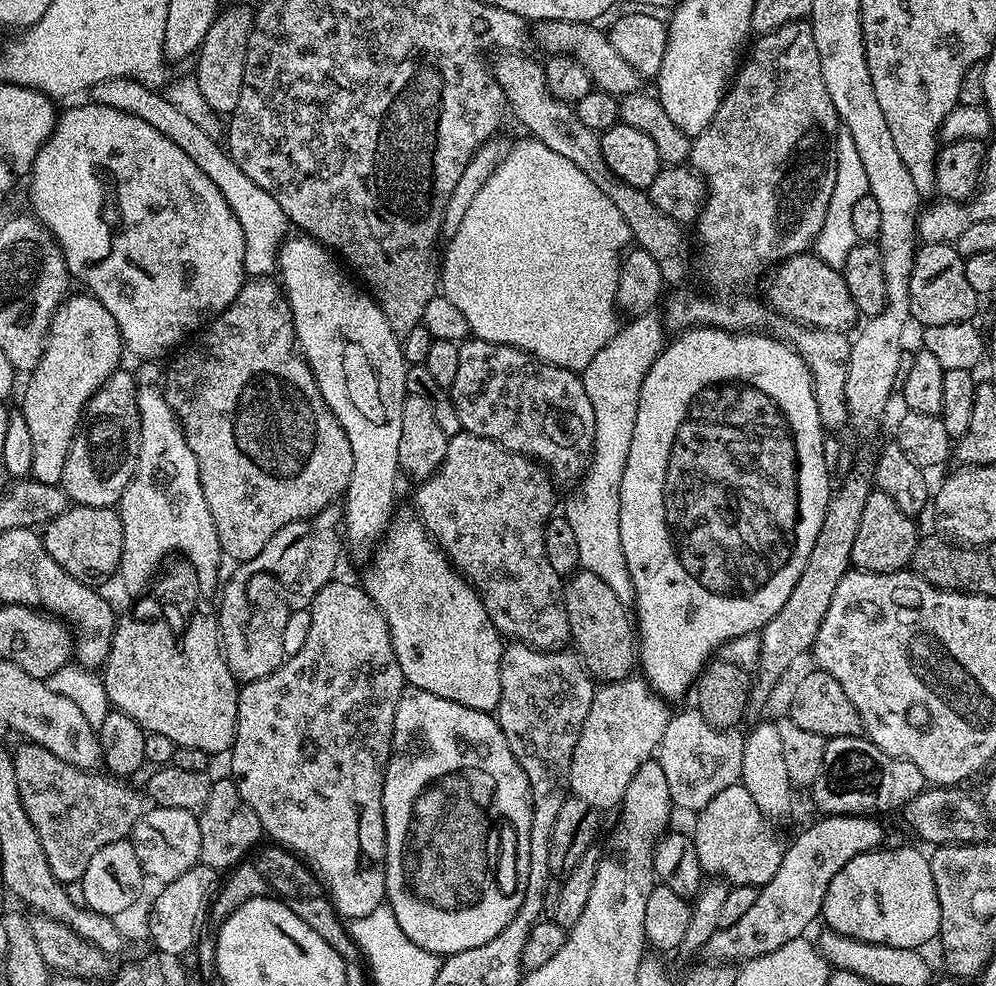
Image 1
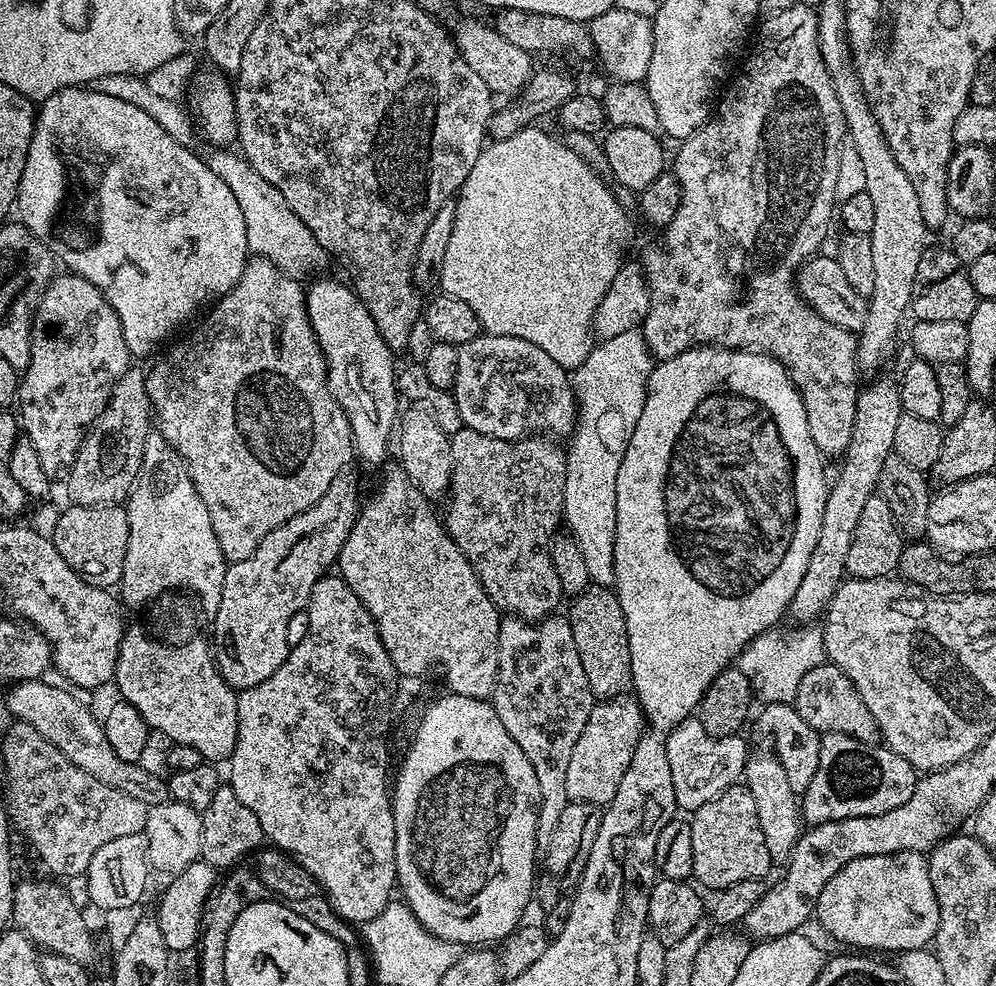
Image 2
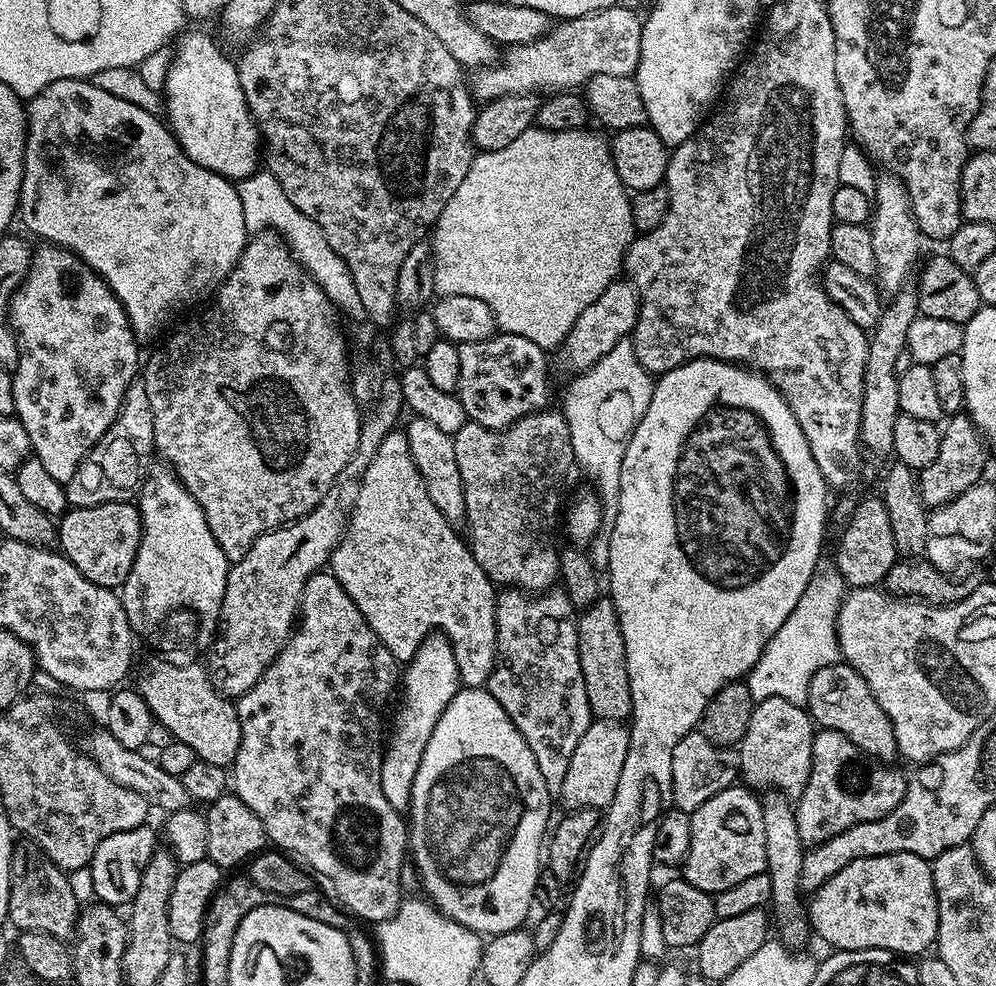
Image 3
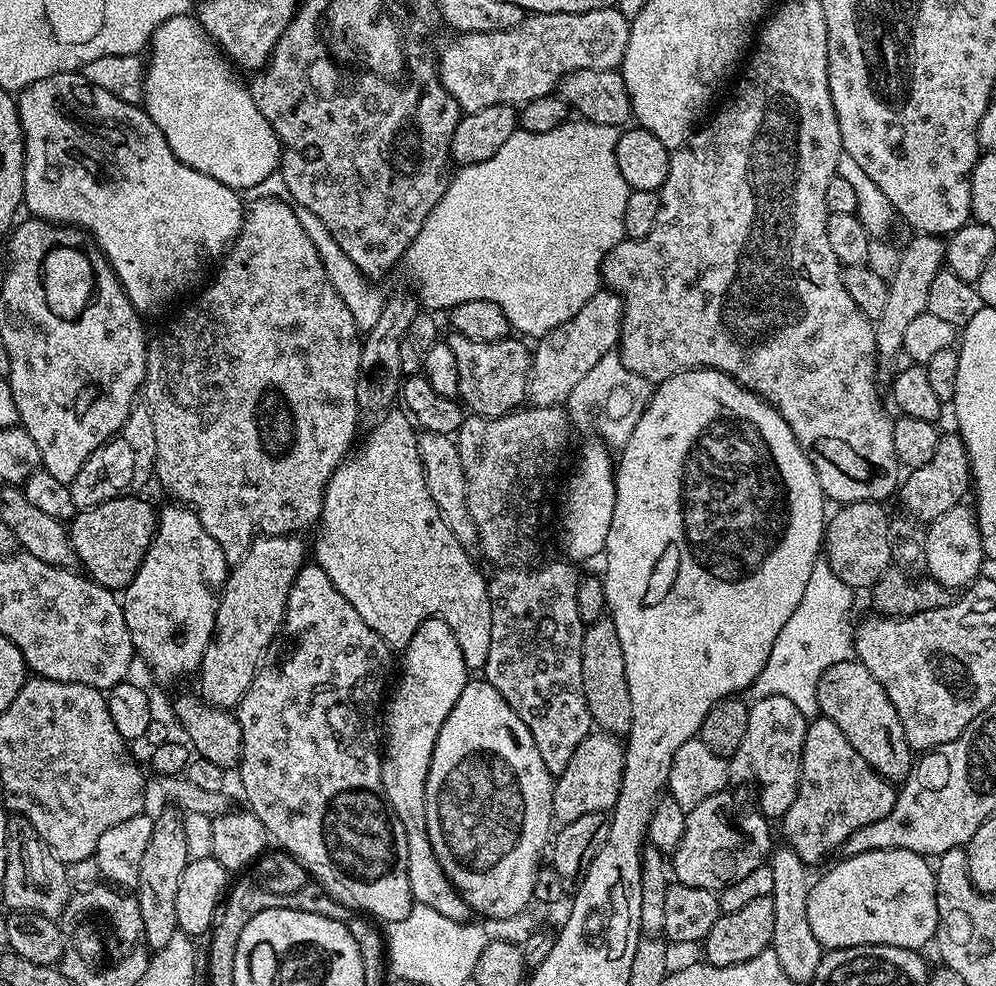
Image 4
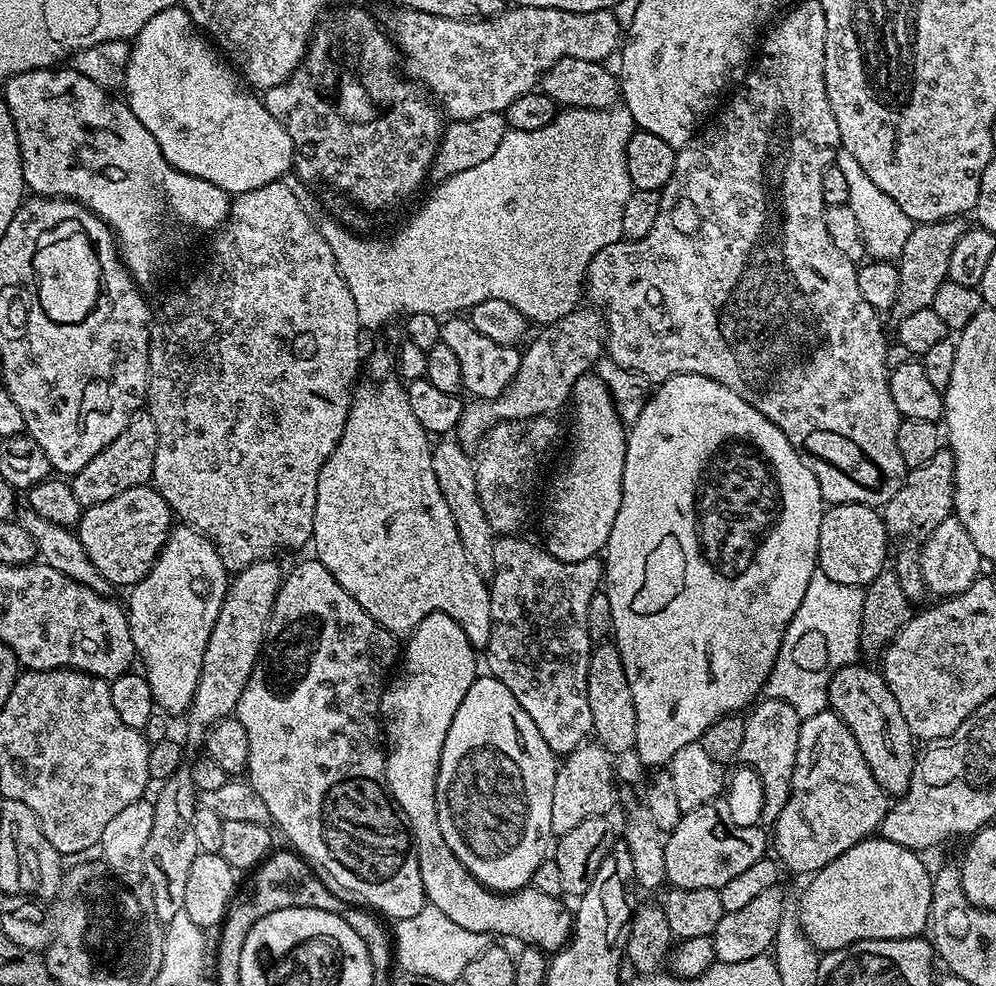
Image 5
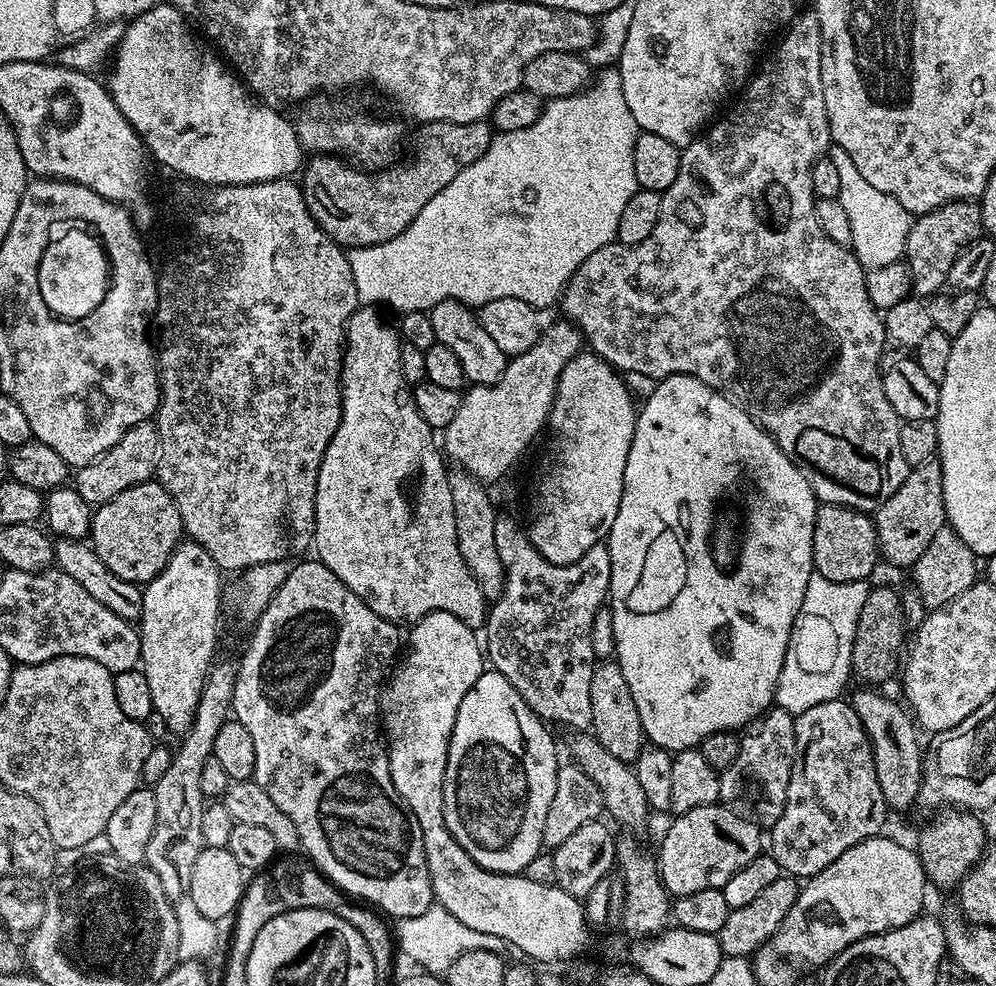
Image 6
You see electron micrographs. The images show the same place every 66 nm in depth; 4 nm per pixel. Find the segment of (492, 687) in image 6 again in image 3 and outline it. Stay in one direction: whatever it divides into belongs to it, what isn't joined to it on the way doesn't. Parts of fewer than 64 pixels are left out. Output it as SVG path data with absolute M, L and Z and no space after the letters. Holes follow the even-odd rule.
M467 686L461 687L460 691L456 693L456 697L450 702L450 706L446 706L446 710L442 710L442 718L438 718L438 724L434 726L430 742L426 742L426 754L422 754L422 762L418 766L418 774L414 774L414 786L412 787L412 799L410 801L410 813L412 812L412 820L410 816L410 860L414 865L415 871L418 873L419 879L424 880L423 895L427 897L433 908L439 909L443 916L449 916L454 922L458 922L462 926L466 926L471 932L479 932L481 937L491 938L509 932L515 928L521 927L525 922L524 919L528 916L528 911L534 908L534 901L536 899L536 883L542 871L542 849L546 844L546 833L549 831L550 823L548 824L548 815L552 812L552 804L554 804L554 797L548 792L546 782L542 778L542 770L538 770L538 762L534 762L534 754L530 750L530 746L526 746L526 738L522 738L522 734L518 734L518 730L514 726L514 722L510 722L510 714L506 714L506 710L502 710L502 706L498 706L498 702L494 697L488 693L487 687L481 686L479 688L470 688Z

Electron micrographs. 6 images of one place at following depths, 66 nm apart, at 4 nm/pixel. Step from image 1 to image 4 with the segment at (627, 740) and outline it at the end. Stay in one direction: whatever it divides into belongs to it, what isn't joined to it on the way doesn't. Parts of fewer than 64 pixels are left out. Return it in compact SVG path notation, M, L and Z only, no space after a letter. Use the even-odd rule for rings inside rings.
M599 730L589 731L588 736L578 742L566 770L555 777L552 786L552 815L561 825L574 822L574 818L582 818L582 814L611 813L622 796L624 750L625 745L617 737Z

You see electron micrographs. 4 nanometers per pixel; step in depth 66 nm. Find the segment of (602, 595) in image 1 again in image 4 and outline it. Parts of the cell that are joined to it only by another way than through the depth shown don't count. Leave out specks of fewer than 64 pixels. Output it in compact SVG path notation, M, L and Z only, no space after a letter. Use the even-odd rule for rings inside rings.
M602 618L598 622L587 625L582 638L582 690L586 694L588 713L592 715L592 723L601 732L607 732L617 738L627 737L632 721L630 706L630 686L626 682L626 658L622 658L622 642L618 642L618 630L611 618Z

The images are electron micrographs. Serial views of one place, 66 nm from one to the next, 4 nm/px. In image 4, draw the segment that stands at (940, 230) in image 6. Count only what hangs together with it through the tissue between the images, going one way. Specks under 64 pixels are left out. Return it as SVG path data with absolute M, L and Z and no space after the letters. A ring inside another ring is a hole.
M916 234L913 240L900 252L900 261L896 264L892 276L888 280L886 306L882 306L882 314L874 318L874 338L876 339L876 355L881 361L892 360L904 350L904 335L910 322L928 310L930 285L934 282L934 274L945 267L945 241L938 236Z

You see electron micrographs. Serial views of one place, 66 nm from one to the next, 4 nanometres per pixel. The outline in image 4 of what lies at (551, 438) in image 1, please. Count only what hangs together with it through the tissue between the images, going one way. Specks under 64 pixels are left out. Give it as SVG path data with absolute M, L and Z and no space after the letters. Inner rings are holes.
M452 332L447 337L450 350L458 362L459 399L469 413L485 418L515 412L528 395L528 377L532 370L532 354L523 339L505 338L490 342L474 342L462 334ZM524 343L524 344L523 344Z

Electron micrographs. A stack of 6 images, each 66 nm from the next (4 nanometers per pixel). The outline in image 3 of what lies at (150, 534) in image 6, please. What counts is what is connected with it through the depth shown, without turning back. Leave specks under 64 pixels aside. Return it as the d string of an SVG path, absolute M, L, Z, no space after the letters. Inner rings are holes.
M115 500L89 508L69 507L58 520L58 548L90 582L119 590L126 582L138 554L142 522L135 503Z

